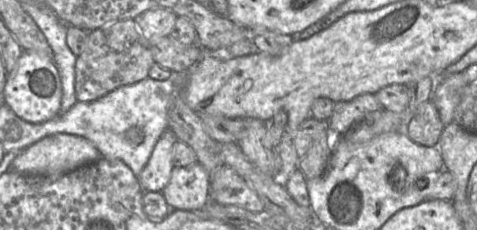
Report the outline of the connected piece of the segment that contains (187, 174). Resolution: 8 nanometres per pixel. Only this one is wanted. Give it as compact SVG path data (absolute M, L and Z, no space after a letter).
M199 162L185 167L175 166L172 169L170 181L162 190L162 194L171 210L200 210L210 201L209 175Z

